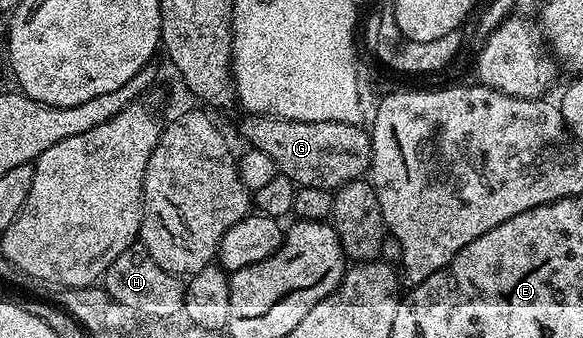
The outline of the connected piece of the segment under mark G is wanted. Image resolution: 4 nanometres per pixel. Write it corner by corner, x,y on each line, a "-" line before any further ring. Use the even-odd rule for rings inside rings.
245,115
241,121
244,144
263,151
263,155
271,155
278,170
290,177
294,185
330,191
340,189
349,181
364,178
370,172
373,143
370,134
363,130
361,125
288,121
264,115

